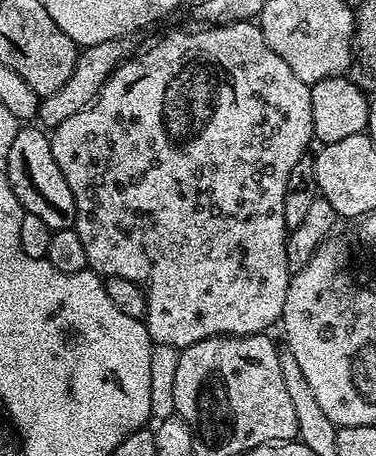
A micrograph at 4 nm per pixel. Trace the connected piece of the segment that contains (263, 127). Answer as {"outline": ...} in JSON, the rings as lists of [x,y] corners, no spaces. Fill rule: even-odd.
{"outline":[[[243,21],[242,23],[230,23],[229,25],[213,25],[211,27],[196,27],[200,29],[172,29],[165,37],[160,37],[145,53],[137,52],[128,58],[124,64],[108,76],[108,81],[100,88],[100,92],[95,101],[88,108],[70,115],[70,119],[65,119],[63,123],[58,123],[58,127],[51,130],[50,140],[54,151],[54,163],[62,170],[62,175],[66,175],[66,183],[70,183],[70,191],[74,195],[74,207],[76,208],[75,230],[78,239],[82,239],[82,248],[86,251],[88,268],[94,273],[100,274],[101,278],[117,277],[118,279],[130,279],[144,293],[146,299],[146,311],[143,315],[143,322],[148,326],[148,334],[152,336],[153,342],[157,345],[169,345],[175,349],[185,349],[187,345],[198,343],[207,337],[245,337],[251,333],[264,333],[272,324],[279,322],[284,316],[284,304],[286,303],[286,291],[290,280],[290,270],[286,259],[286,243],[288,242],[288,224],[286,215],[282,215],[282,202],[286,199],[286,179],[290,179],[290,171],[294,171],[294,163],[302,159],[308,152],[308,144],[313,144],[312,136],[312,116],[310,115],[310,87],[290,67],[286,62],[272,50],[270,43],[262,35],[259,24]]]}

